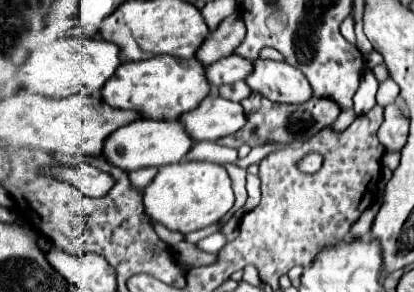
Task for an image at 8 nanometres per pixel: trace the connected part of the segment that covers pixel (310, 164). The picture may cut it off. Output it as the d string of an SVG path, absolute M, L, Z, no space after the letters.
M309 153L298 163L298 168L302 172L312 174L321 168L322 162L323 157L320 154Z

